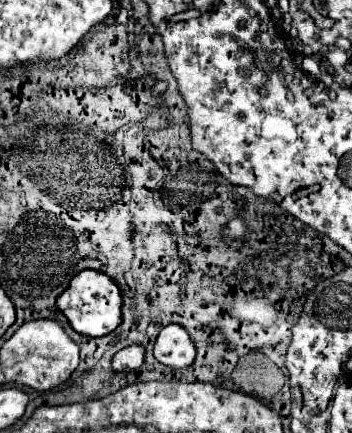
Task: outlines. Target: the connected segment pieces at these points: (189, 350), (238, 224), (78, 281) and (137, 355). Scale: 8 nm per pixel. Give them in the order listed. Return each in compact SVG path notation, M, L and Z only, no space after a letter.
M167 325L155 341L155 357L167 367L189 367L195 361L195 343L181 325Z
M239 217L231 219L229 225L227 225L225 231L223 231L223 235L225 235L225 237L231 237L231 239L243 239L245 233L247 233L247 225L245 225L245 221L239 219Z
M85 269L69 283L67 291L59 297L57 307L69 319L71 327L87 337L103 337L121 323L121 291L117 283L99 271Z
M129 345L113 357L113 369L115 371L139 369L143 365L143 359L145 359L145 349L141 345Z

